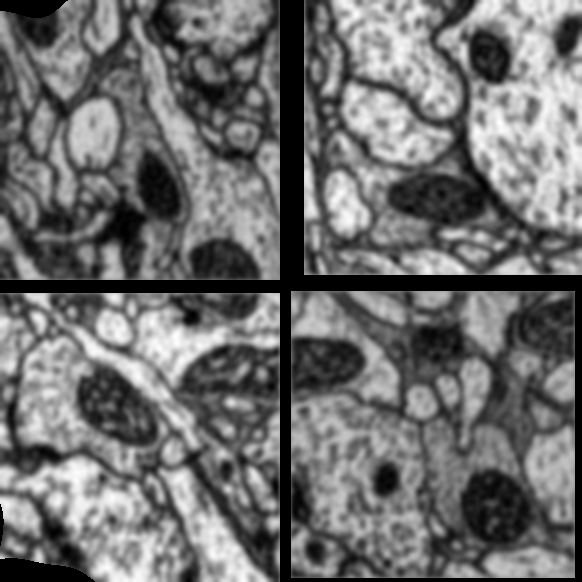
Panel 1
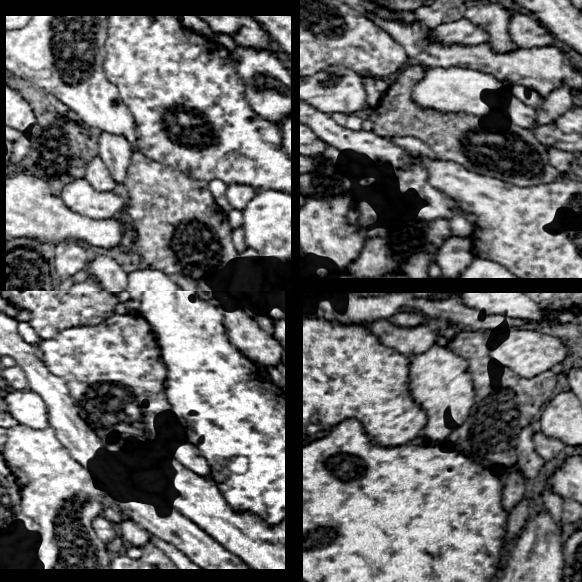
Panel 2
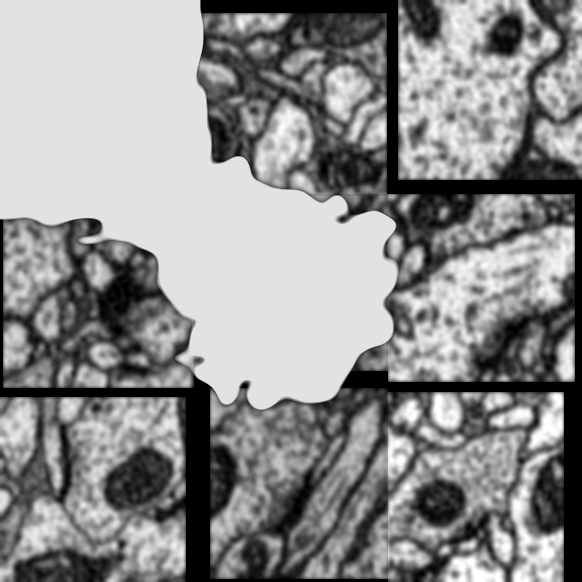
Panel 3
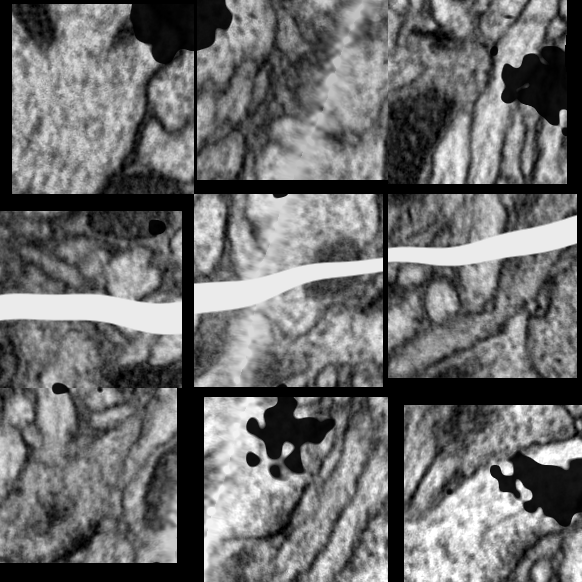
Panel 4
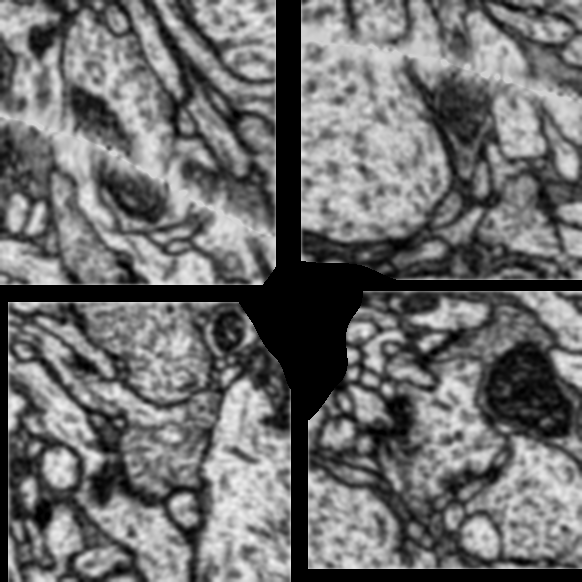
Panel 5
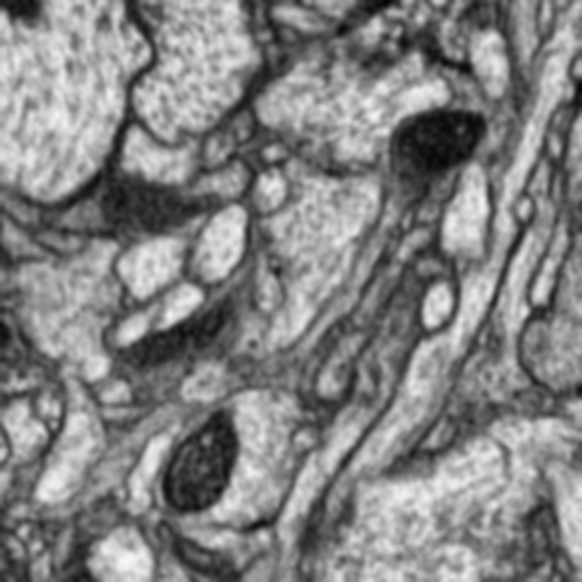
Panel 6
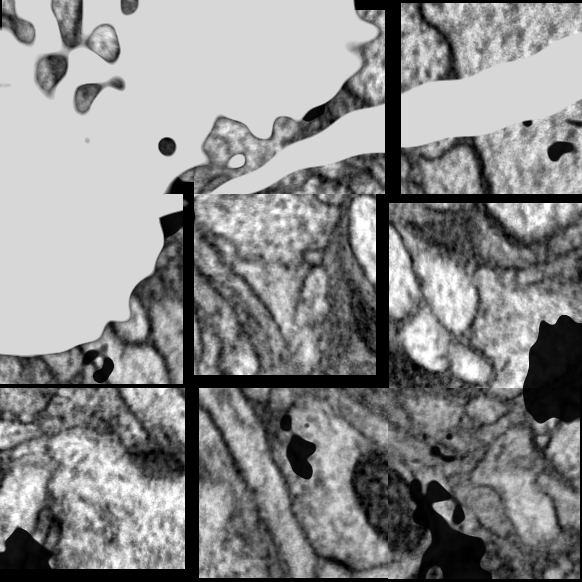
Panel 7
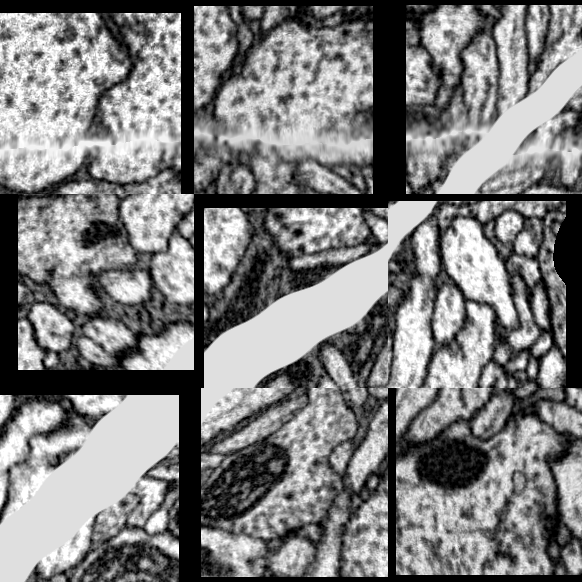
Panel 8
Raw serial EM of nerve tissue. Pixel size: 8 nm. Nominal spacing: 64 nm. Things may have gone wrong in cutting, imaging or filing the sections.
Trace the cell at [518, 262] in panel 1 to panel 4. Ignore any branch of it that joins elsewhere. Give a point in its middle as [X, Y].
[57, 415]

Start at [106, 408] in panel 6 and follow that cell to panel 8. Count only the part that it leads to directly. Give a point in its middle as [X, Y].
[92, 353]

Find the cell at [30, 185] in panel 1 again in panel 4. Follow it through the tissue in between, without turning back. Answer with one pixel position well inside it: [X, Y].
[528, 155]

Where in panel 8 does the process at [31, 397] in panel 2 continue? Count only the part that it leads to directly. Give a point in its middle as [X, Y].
[450, 309]

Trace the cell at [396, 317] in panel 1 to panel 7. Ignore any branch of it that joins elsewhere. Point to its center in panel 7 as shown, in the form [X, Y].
[425, 341]

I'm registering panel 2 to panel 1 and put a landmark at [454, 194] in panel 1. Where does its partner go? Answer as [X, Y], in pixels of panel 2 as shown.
[484, 432]

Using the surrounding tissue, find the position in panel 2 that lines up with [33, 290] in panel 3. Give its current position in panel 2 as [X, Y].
[387, 361]

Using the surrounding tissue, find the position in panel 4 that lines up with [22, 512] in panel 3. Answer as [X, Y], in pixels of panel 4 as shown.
[217, 327]

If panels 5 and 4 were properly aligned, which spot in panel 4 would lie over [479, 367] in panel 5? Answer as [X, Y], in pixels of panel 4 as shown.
[416, 75]

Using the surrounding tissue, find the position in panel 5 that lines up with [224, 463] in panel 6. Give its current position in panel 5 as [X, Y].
[115, 128]

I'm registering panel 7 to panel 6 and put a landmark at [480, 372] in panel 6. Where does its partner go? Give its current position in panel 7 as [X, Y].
[96, 393]

